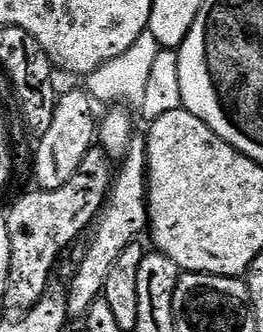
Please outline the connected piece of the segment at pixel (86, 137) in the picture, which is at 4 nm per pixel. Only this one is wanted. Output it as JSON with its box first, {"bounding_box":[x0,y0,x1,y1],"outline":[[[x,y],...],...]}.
{"bounding_box":[32,91,98,190],"outline":[[[87,91],[59,93],[50,130],[38,137],[37,144],[40,145],[36,148],[36,161],[32,164],[37,189],[58,190],[58,186],[70,182],[70,178],[78,174],[78,166],[82,166],[86,154],[98,140],[98,112],[95,110],[94,101]]]}

